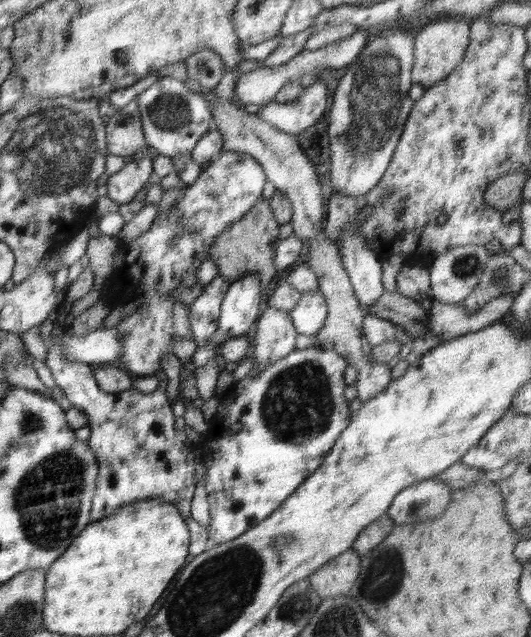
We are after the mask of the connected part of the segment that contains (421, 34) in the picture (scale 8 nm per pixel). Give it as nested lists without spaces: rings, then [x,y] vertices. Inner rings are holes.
[[[446,17],[420,27],[416,31],[414,43],[414,62],[412,67],[412,84],[431,88],[439,81],[445,80],[461,63],[469,45],[470,20],[467,18]]]

